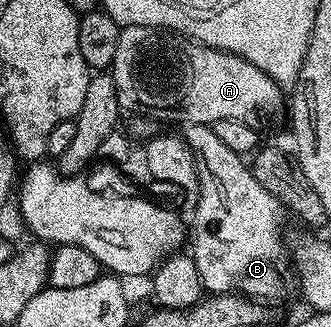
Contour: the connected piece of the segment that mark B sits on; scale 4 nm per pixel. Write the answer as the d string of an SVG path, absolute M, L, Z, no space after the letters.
M193 122L187 123L183 127L182 130L182 136L188 141L190 144L190 148L195 152L196 154L196 171L200 174L200 204L198 207L198 212L193 213L191 215L192 218L192 226L190 222L190 246L192 242L192 247L190 247L190 253L192 256L192 259L194 260L194 264L198 268L198 276L200 277L200 284L201 287L205 291L207 291L208 294L242 294L245 298L251 298L258 302L263 302L265 304L273 304L272 302L276 302L279 300L280 297L284 294L284 269L289 269L290 266L290 254L289 251L286 249L286 242L284 246L284 218L286 219L285 211L282 209L280 202L274 197L270 196L270 192L266 192L266 188L262 188L262 184L258 184L258 180L254 180L254 176L252 175L252 168L251 165L241 155L235 154L234 152L230 152L230 148L226 148L226 144L222 144L222 140L218 140L218 136L214 136L214 132L212 131L211 126L203 126L202 124L194 124Z

